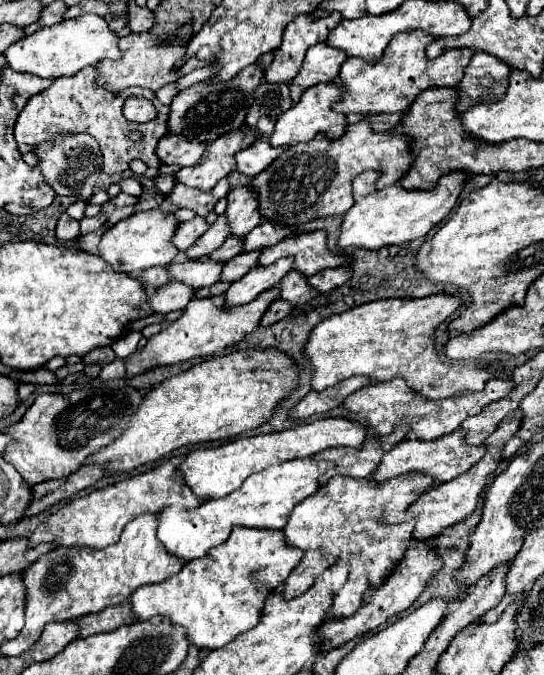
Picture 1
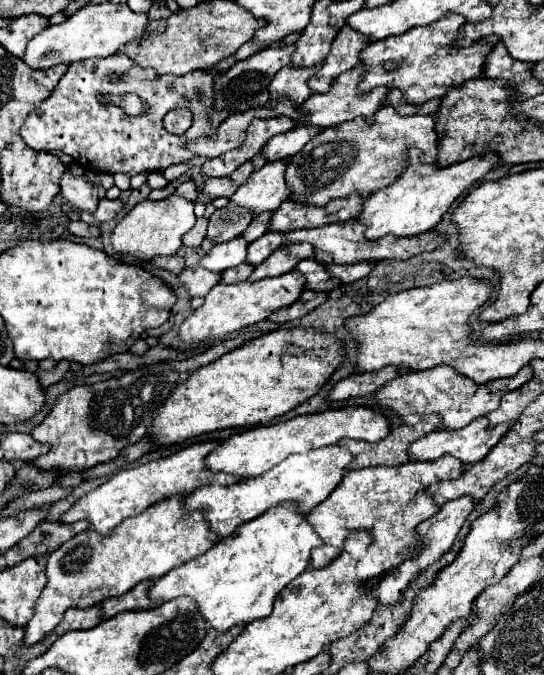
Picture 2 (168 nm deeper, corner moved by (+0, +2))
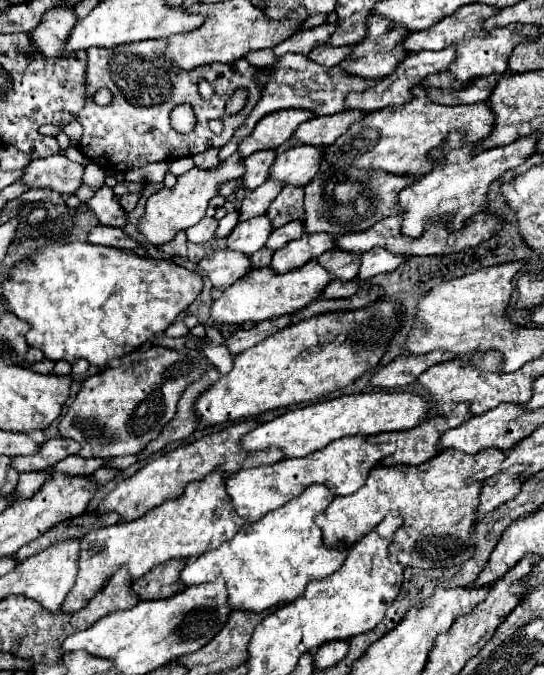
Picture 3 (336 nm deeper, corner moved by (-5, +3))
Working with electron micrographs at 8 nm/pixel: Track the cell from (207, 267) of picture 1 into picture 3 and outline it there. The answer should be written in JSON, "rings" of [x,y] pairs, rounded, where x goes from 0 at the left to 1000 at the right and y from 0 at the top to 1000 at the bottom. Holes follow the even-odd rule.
{"rings":[[[471,320],[463,326],[434,332],[426,347],[419,350],[415,367],[460,379],[460,376],[474,373],[478,367],[485,367],[496,344],[500,344],[500,338],[496,338],[493,320]]]}

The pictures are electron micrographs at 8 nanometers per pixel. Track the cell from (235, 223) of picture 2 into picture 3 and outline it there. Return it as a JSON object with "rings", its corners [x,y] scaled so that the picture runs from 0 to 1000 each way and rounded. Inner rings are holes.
{"rings":[[[489,267],[482,276],[474,276],[471,281],[463,281],[441,302],[438,308],[438,326],[449,329],[449,326],[460,326],[460,323],[471,323],[471,320],[482,320],[489,317],[493,305],[500,302],[500,296],[515,287],[518,281],[518,273],[507,270],[507,267]]]}

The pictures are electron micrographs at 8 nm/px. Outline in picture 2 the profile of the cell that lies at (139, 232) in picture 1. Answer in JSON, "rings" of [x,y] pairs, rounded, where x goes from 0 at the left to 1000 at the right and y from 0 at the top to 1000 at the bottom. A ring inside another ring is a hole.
{"rings":[[[318,286],[296,298],[259,298],[252,301],[211,336],[204,357],[208,369],[219,375],[244,378],[252,384],[274,387],[289,378],[322,378],[333,366],[333,351],[358,333],[355,298],[340,298],[340,292]]]}

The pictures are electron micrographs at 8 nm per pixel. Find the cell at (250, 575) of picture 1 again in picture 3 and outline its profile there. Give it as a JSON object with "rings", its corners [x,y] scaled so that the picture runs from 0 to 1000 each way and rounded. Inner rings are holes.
{"rings":[[[570,720],[555,735],[533,741],[518,753],[493,759],[482,770],[456,776],[426,800],[415,800],[397,815],[386,815],[364,827],[342,833],[331,847],[335,865],[375,865],[408,856],[415,862],[419,898],[426,904],[485,907],[533,895],[551,883],[570,859],[610,850],[632,830],[632,812],[599,812],[592,803],[592,785],[581,779],[577,764],[596,759],[610,729],[596,720]]]}

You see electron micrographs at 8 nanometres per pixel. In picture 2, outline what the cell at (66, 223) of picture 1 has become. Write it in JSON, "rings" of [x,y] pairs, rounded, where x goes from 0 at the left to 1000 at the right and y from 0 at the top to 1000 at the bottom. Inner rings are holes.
{"rings":[[[131,327],[131,330],[127,330],[127,342],[131,342],[134,348],[145,348],[145,351],[167,351],[171,339],[178,339],[178,336],[167,336],[167,333],[153,330],[153,327]]]}

